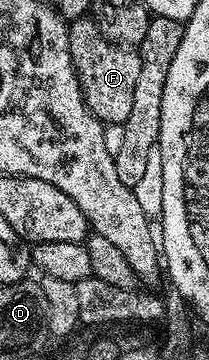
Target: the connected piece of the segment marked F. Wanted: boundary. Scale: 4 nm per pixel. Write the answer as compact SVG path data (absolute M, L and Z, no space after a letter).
M90 17L69 20L66 32L74 71L78 75L78 84L86 107L103 125L125 123L128 112L132 110L136 80L140 77L142 58L138 56L137 50L133 47L124 47L104 37L104 33L100 33L97 22Z

